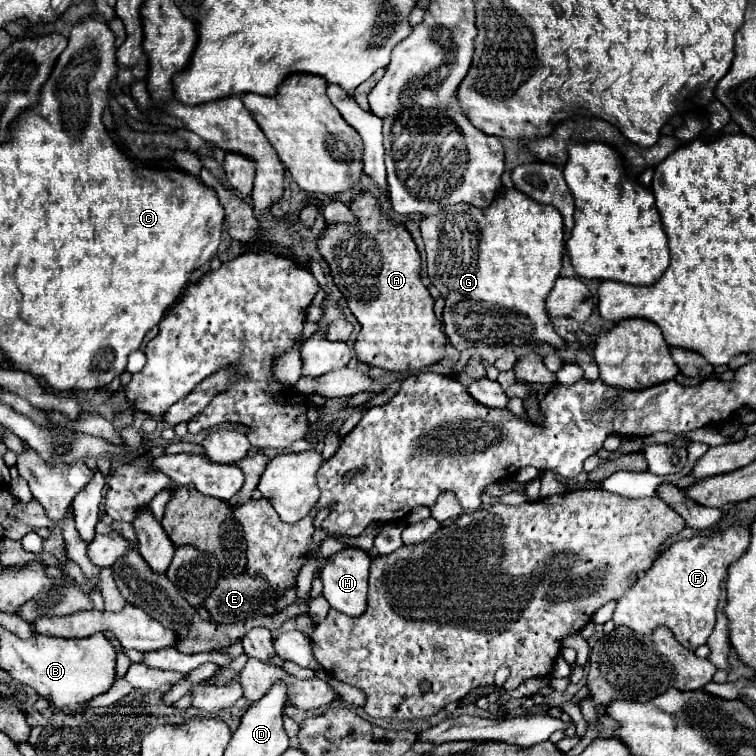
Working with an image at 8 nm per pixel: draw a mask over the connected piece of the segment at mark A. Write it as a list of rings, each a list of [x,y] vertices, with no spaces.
[[[370,192],[354,198],[350,210],[358,216],[358,224],[328,226],[318,240],[318,250],[362,326],[354,344],[358,360],[390,372],[414,372],[440,362],[448,338],[434,316],[434,298],[420,280],[420,254],[410,232],[386,220]]]

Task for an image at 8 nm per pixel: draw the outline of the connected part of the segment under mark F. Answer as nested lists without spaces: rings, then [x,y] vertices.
[[[732,526],[722,534],[714,536],[692,536],[686,540],[674,542],[664,554],[658,556],[658,560],[652,564],[652,568],[636,580],[636,584],[618,600],[616,610],[614,610],[614,624],[616,626],[626,626],[636,634],[648,636],[654,632],[658,626],[666,626],[672,630],[672,634],[684,644],[688,650],[696,650],[698,646],[706,644],[708,636],[714,630],[716,624],[716,608],[718,608],[718,598],[720,598],[720,586],[722,580],[728,572],[728,566],[734,564],[748,548],[750,544],[750,534],[742,526]]]

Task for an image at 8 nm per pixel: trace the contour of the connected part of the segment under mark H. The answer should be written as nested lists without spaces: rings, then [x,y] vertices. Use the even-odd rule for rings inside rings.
[[[346,548],[326,560],[324,572],[320,574],[324,584],[324,598],[328,604],[346,614],[346,616],[360,616],[360,612],[366,610],[366,598],[368,598],[368,568],[370,568],[370,556],[360,548]]]

